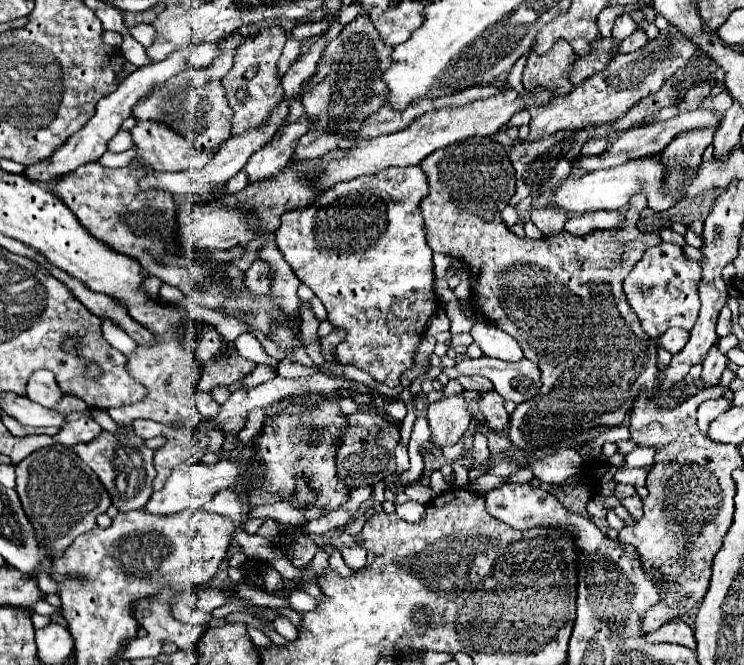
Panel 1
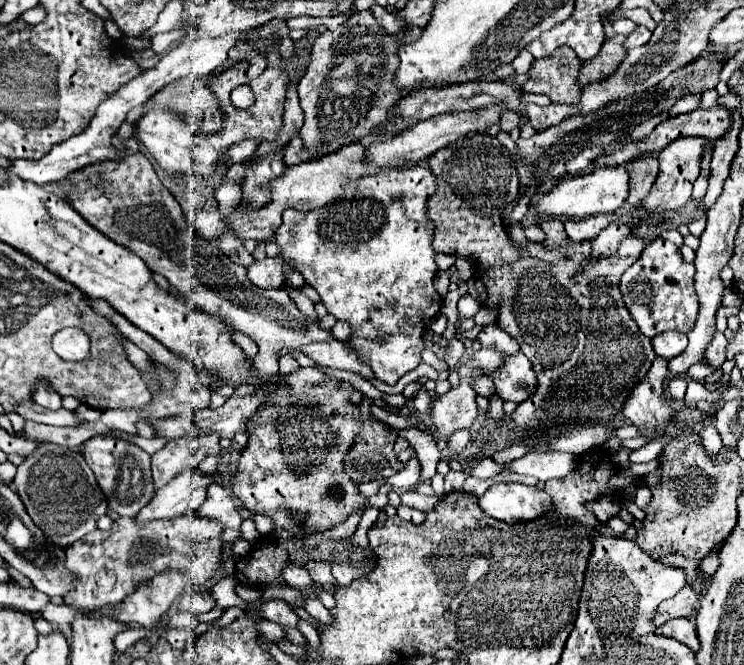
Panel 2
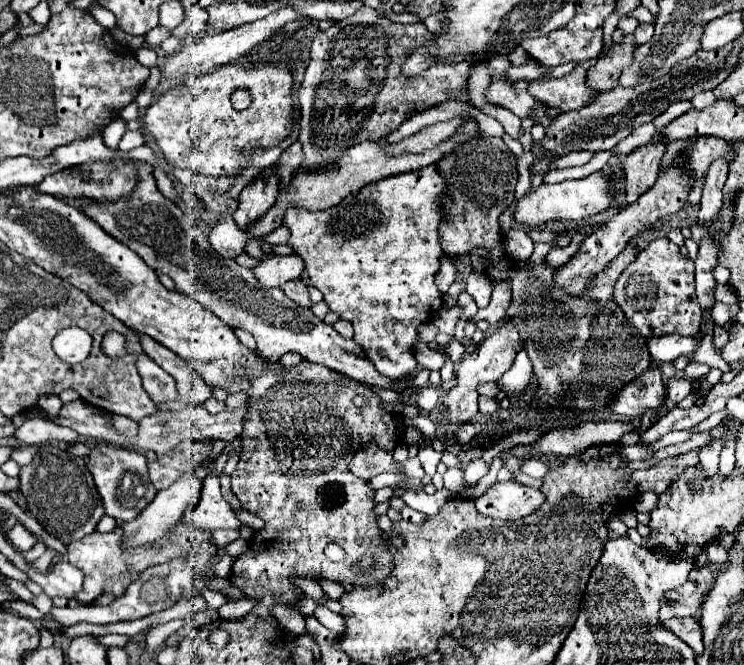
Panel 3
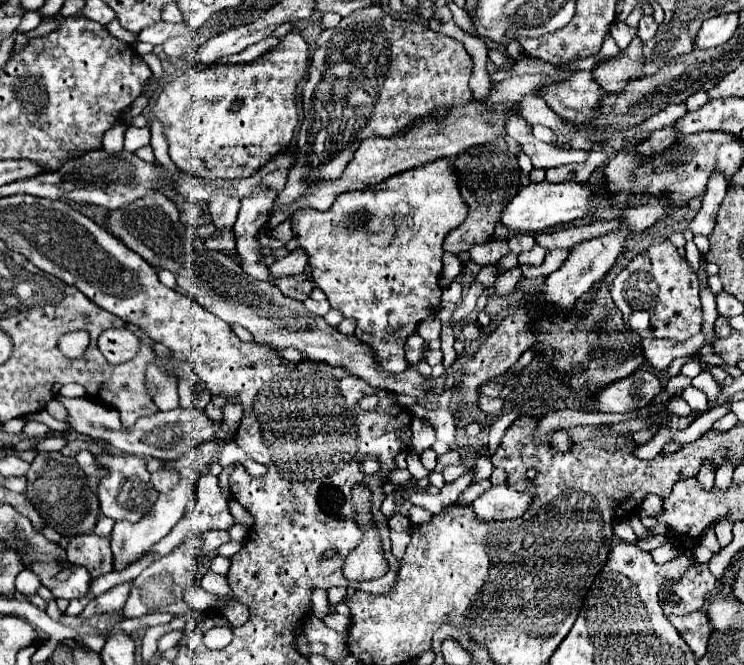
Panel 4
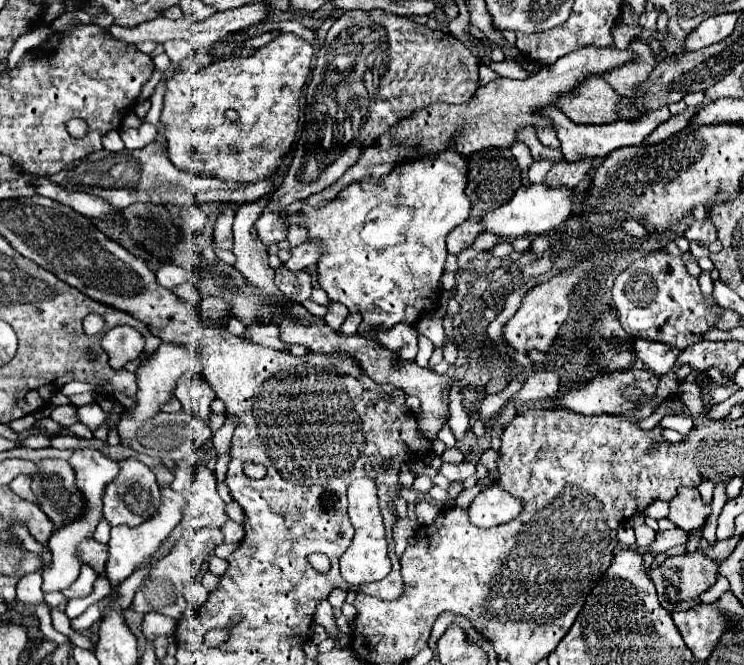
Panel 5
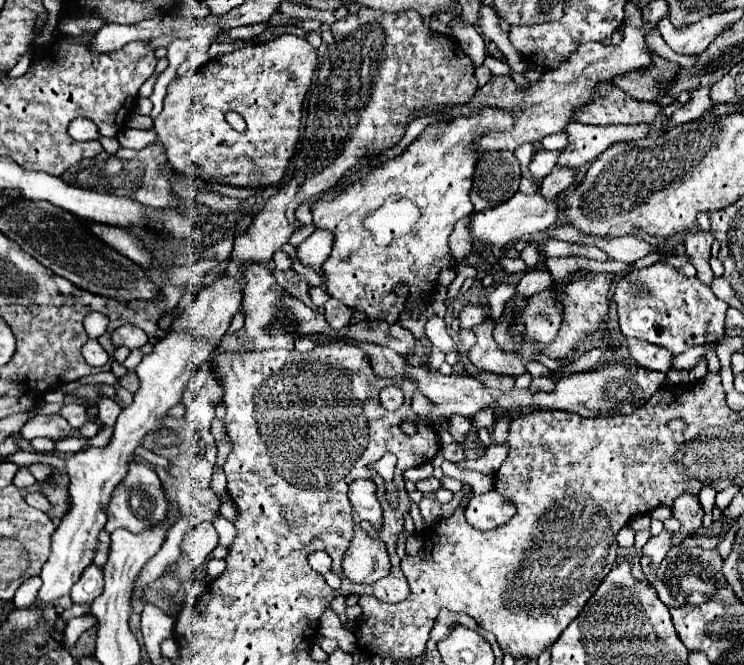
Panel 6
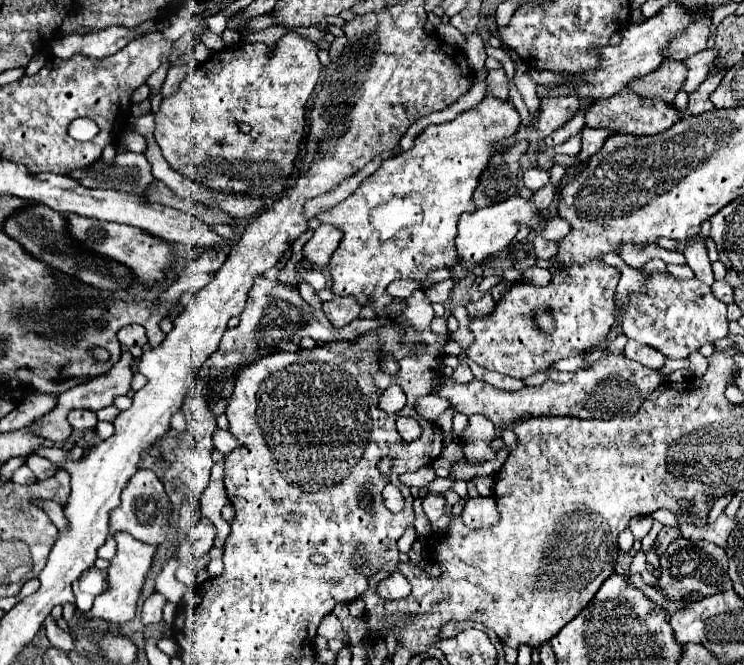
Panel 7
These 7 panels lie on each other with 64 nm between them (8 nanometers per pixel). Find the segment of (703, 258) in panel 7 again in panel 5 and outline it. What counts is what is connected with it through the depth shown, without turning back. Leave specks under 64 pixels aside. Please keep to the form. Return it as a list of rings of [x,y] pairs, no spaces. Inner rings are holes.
[[[708,202],[706,204],[706,220],[704,222],[698,222],[698,220],[694,220],[690,226],[688,226],[688,230],[684,232],[684,236],[690,240],[690,242],[704,242],[704,244],[708,244],[708,242],[714,242],[716,240],[716,228],[714,228],[714,224],[712,224],[712,220],[710,220],[710,210],[712,210],[712,202]],[[702,272],[700,278],[700,290],[704,292],[704,296],[708,296],[708,304],[716,304],[716,300],[712,300],[712,280],[710,280],[710,272]]]

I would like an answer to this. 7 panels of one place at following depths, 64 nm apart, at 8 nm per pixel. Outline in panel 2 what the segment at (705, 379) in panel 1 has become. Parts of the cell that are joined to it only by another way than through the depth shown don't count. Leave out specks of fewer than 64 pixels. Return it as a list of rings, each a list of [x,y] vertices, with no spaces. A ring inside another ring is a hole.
[[[716,332],[712,344],[706,350],[706,364],[718,370],[724,364],[724,360],[726,360],[726,338],[722,332]]]

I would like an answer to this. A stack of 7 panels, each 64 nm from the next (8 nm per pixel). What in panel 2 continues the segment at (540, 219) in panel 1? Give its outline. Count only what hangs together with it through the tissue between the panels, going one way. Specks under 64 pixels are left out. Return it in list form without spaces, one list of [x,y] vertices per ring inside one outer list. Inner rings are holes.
[[[544,218],[540,220],[538,224],[544,234],[546,234],[546,240],[544,240],[544,246],[548,248],[554,248],[556,244],[562,244],[566,240],[566,232],[564,232],[564,224],[560,218]]]

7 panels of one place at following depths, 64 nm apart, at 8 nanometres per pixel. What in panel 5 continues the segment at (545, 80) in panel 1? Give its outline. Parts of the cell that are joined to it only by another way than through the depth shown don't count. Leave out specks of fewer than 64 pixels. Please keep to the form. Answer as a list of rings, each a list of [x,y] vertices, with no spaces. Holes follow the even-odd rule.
[[[600,78],[584,80],[572,96],[560,100],[560,108],[576,124],[608,124],[618,120],[620,96]]]

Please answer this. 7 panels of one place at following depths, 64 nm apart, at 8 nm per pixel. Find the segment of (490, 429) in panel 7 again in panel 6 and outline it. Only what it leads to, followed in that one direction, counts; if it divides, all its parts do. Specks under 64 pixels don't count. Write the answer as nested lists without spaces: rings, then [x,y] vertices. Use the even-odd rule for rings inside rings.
[[[484,408],[484,410],[476,412],[476,414],[472,416],[474,428],[476,428],[476,430],[478,430],[478,428],[492,428],[492,424],[494,424],[494,414],[496,414],[496,412],[492,412],[492,408]]]

